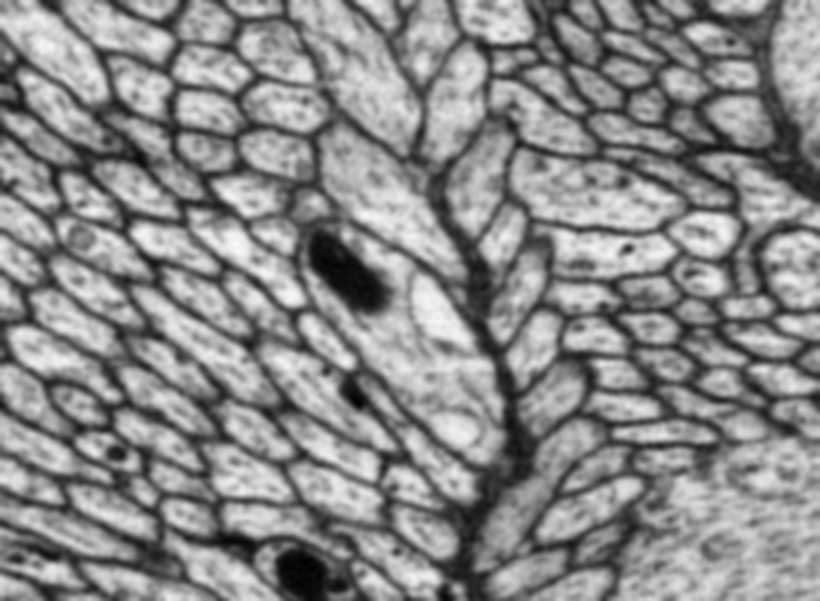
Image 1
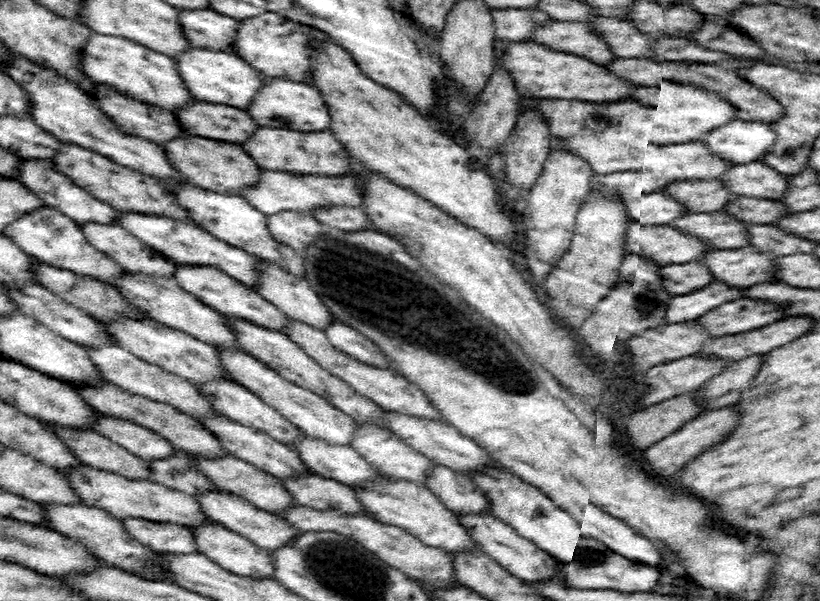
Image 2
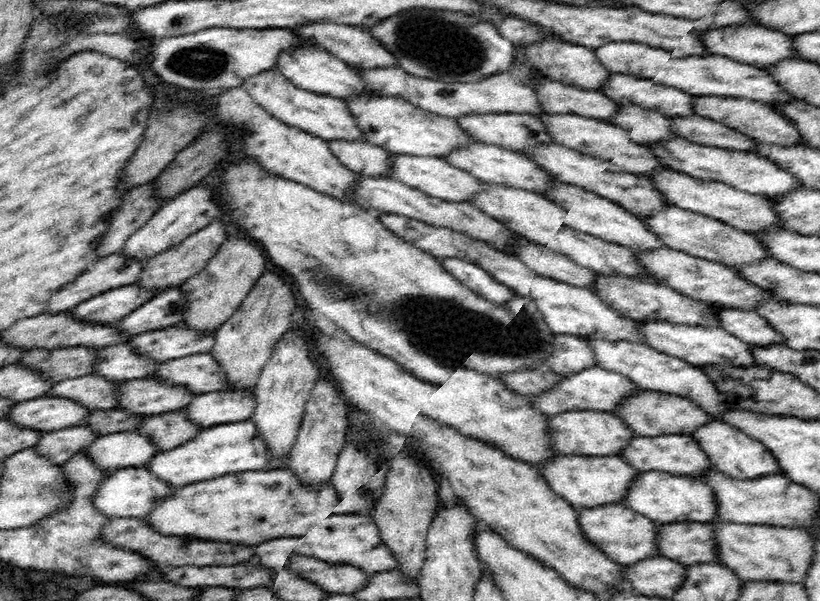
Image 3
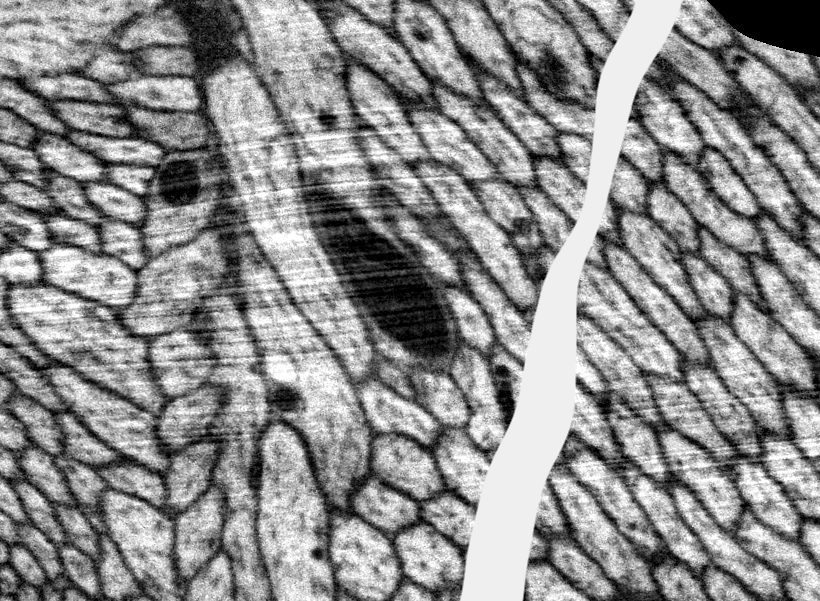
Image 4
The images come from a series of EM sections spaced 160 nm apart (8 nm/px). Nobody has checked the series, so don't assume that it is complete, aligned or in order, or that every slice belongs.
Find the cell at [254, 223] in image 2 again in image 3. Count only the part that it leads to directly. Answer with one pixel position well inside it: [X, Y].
[647, 368]

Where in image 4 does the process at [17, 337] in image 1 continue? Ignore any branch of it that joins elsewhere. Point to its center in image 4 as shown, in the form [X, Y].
[658, 252]

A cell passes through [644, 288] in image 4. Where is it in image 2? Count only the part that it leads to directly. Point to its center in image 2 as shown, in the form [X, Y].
[127, 371]

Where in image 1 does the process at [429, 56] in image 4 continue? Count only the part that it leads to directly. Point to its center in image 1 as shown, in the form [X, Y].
[333, 495]

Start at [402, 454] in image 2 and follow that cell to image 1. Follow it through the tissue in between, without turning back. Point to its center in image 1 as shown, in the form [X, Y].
[317, 441]

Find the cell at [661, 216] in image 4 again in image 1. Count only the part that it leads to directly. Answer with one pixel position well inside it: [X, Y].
[107, 448]

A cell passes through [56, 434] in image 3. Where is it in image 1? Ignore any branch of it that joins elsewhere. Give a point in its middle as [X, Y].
[762, 307]

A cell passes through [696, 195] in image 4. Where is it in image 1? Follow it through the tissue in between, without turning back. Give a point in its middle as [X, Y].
[51, 455]

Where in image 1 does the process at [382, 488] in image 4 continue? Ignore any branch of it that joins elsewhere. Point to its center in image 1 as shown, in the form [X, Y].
[304, 111]

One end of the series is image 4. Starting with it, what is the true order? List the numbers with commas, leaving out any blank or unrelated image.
4, 2, 3, 1

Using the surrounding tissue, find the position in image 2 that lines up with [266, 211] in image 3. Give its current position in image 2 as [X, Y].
[529, 426]

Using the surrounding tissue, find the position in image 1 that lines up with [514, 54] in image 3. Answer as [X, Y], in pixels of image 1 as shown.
[255, 568]

